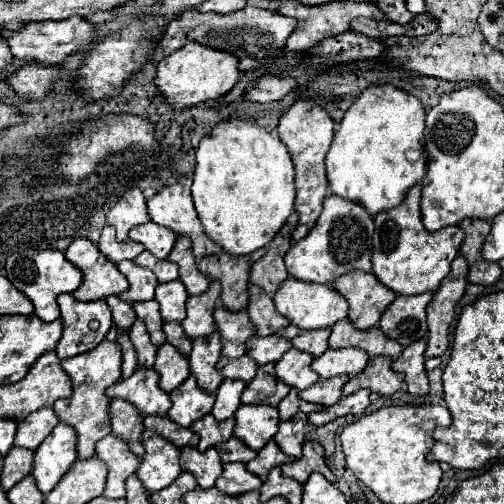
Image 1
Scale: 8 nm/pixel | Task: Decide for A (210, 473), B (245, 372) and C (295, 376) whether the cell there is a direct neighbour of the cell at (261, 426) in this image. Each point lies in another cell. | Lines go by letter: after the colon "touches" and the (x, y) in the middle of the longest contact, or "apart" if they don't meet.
A: apart
B: apart
C: apart

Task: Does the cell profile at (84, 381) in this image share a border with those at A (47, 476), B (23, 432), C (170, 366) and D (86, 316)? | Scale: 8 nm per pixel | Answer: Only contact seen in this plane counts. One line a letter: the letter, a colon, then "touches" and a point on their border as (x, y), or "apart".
A: touches (74, 433)
B: touches (55, 413)
C: apart
D: touches (84, 352)

